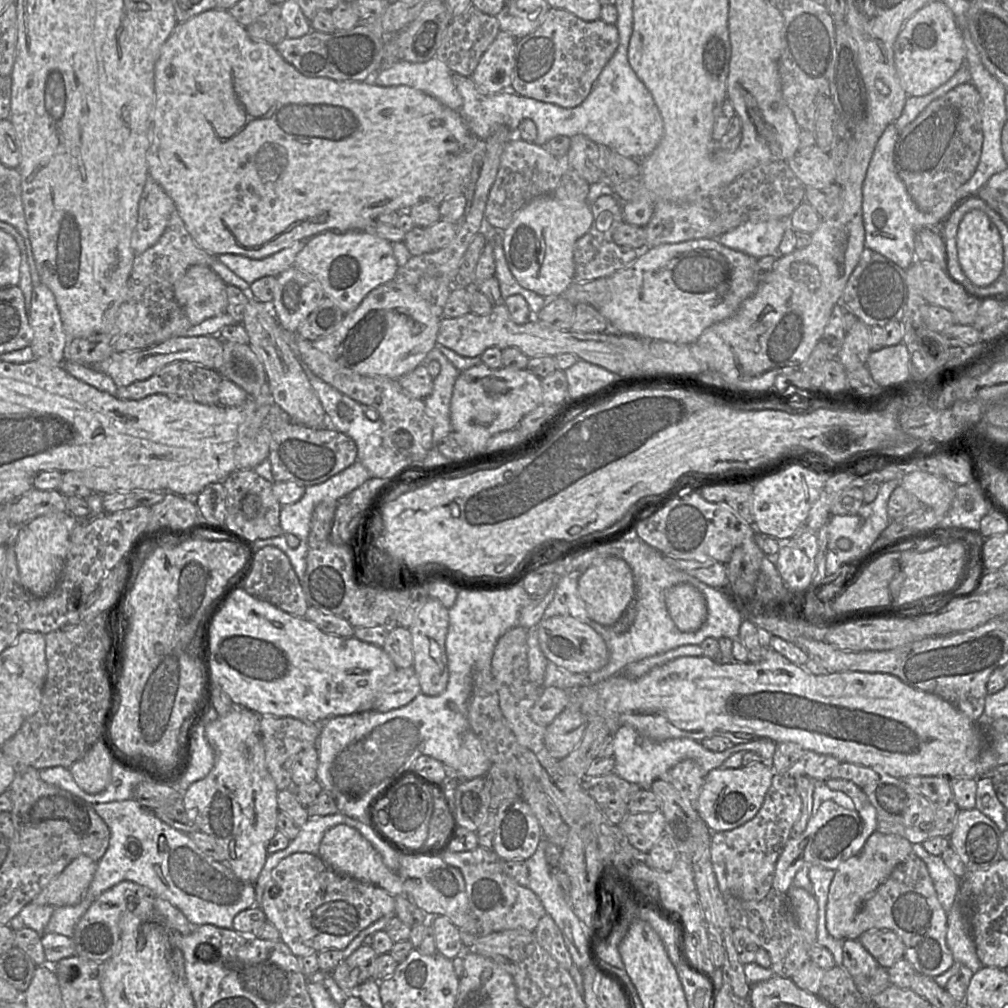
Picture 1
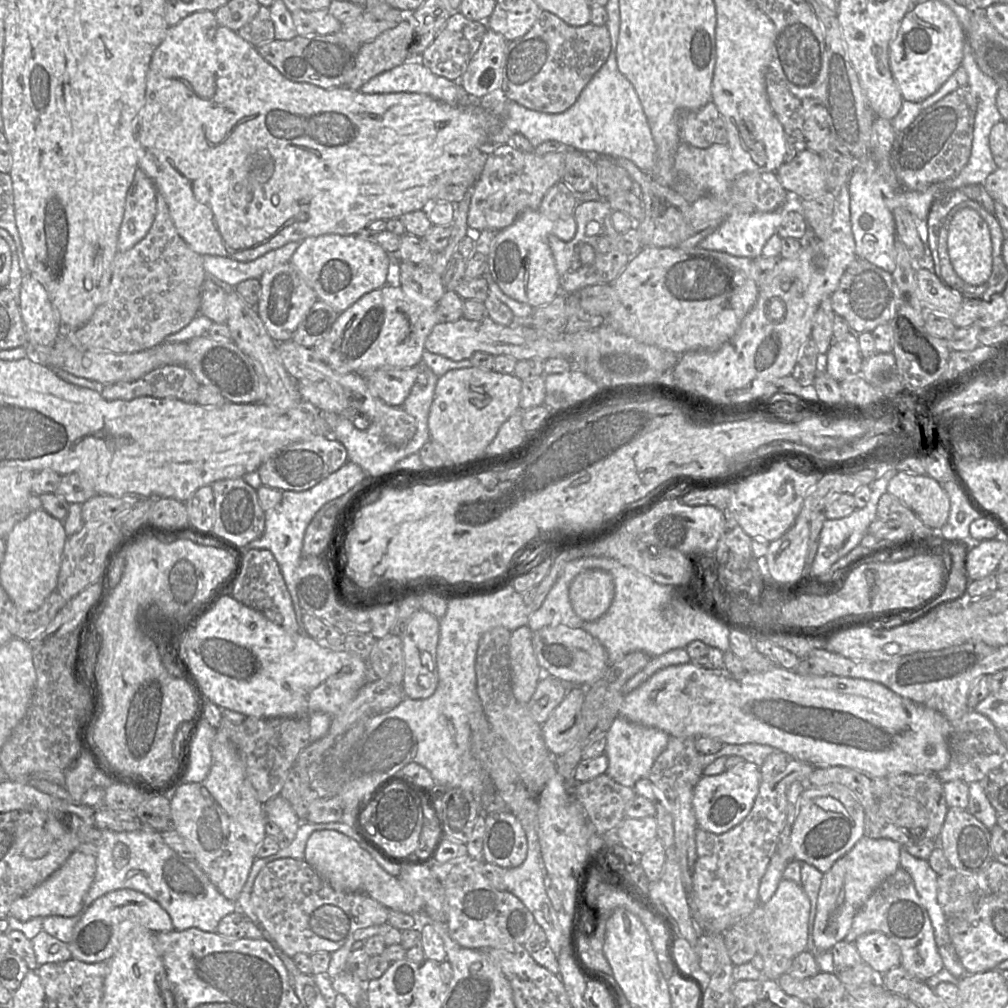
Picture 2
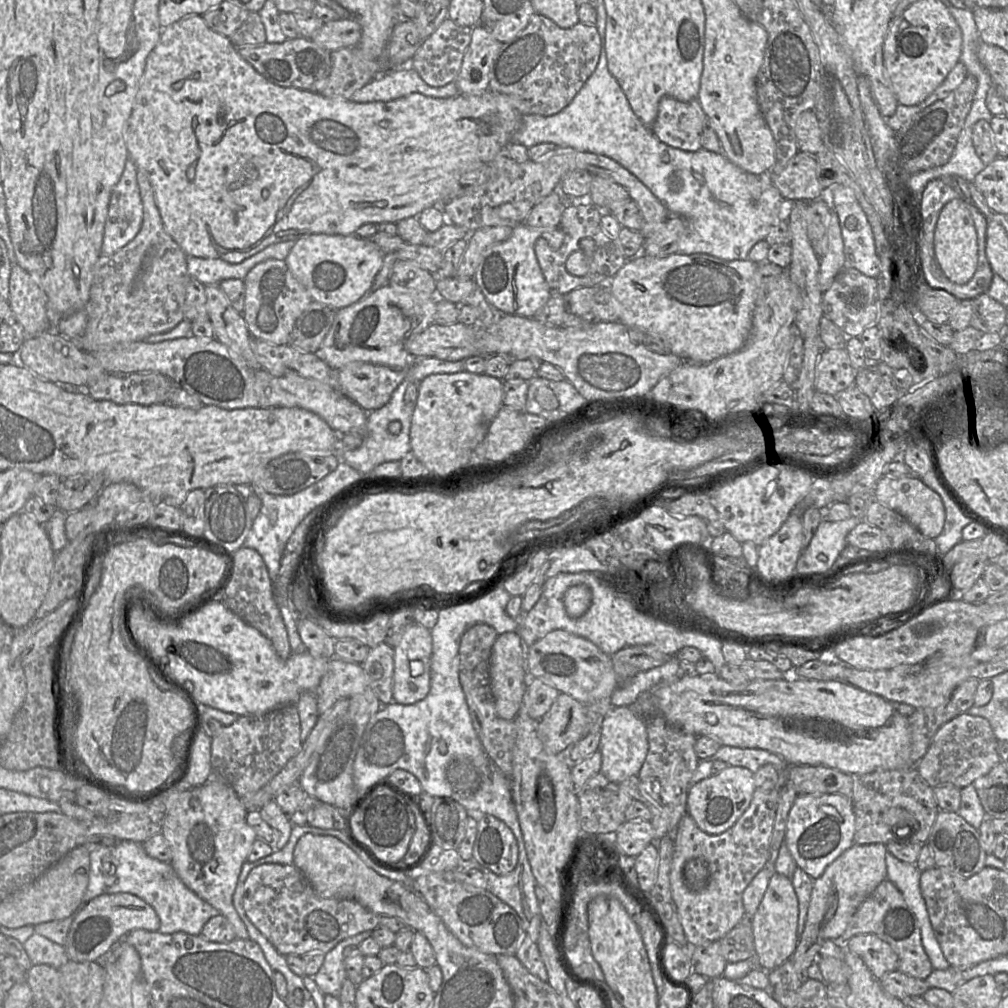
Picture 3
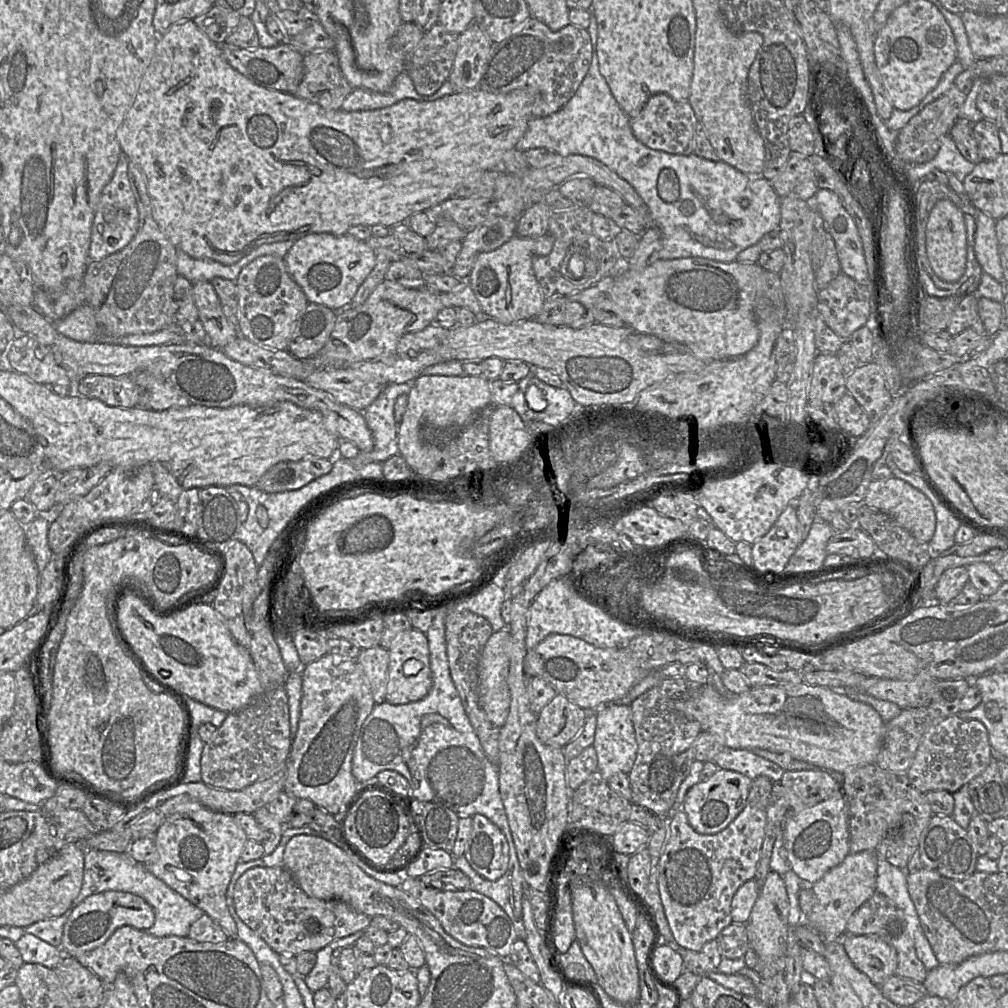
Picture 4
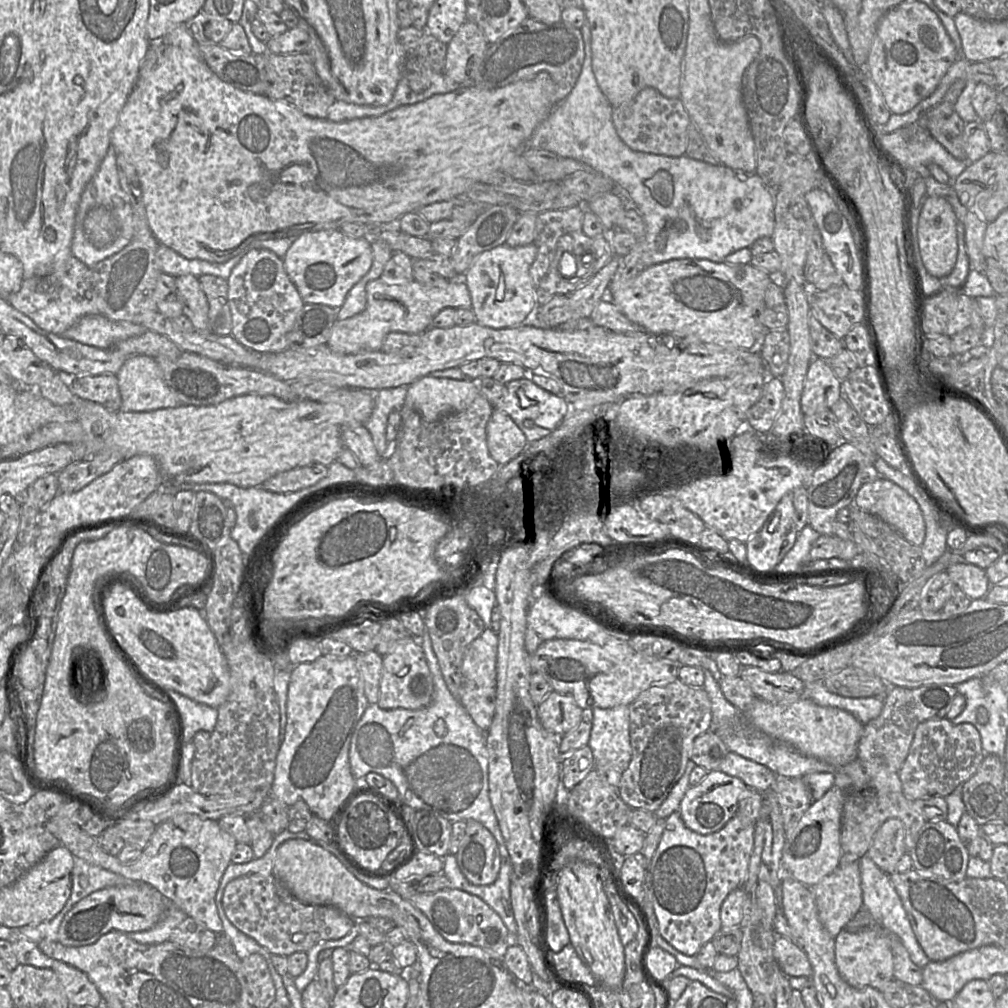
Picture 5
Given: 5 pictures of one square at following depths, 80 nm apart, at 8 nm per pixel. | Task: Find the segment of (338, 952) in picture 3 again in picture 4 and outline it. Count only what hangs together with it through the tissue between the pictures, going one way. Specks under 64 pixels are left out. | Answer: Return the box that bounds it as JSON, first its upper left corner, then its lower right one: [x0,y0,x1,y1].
[304,931,364,992]

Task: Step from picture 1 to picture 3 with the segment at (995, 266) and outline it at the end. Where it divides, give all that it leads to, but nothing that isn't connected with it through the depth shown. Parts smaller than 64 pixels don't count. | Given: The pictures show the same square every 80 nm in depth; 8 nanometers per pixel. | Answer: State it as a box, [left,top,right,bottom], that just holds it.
[933,199,978,284]

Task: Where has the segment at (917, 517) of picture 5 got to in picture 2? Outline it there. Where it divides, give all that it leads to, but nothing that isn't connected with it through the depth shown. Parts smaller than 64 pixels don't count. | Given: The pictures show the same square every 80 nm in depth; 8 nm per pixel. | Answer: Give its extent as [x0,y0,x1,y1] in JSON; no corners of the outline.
[887,473,950,529]

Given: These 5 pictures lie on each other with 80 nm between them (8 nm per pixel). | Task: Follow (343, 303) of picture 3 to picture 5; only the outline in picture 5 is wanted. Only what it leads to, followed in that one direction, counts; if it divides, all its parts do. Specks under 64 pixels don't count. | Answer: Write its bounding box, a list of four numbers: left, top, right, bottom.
[282,229,373,309]

